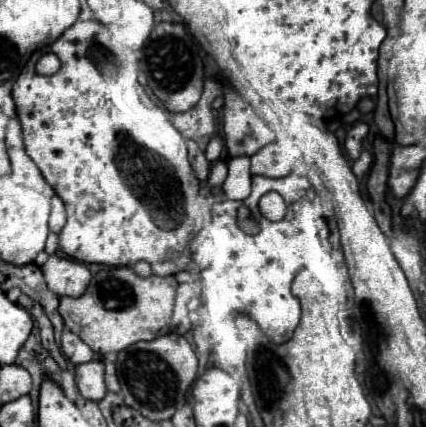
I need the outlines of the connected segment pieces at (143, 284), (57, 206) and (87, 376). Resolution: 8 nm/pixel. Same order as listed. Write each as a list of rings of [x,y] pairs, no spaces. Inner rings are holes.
[[[102,268],[92,276],[86,294],[80,298],[60,298],[64,324],[78,334],[96,354],[120,352],[134,342],[154,340],[168,332],[178,282],[174,276],[140,278],[132,268]]]
[[[58,196],[52,198],[52,212],[50,212],[50,230],[54,234],[58,234],[66,224],[66,210],[64,210],[64,204]]]
[[[96,356],[90,362],[84,362],[76,368],[76,386],[80,394],[88,400],[102,400],[106,396],[106,384],[104,384],[104,366],[102,356]]]

